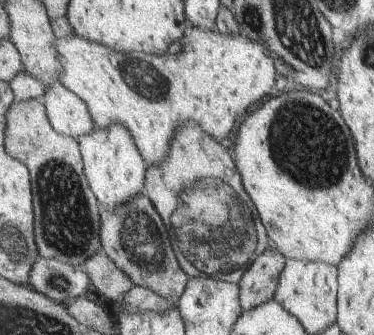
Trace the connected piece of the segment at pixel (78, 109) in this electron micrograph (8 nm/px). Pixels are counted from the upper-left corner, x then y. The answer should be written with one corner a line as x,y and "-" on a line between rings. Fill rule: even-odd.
59,79
50,83
43,101
47,107
47,114
52,127
55,127
57,132
79,139
81,135
96,129
97,123
92,117
88,104
77,93
68,89

